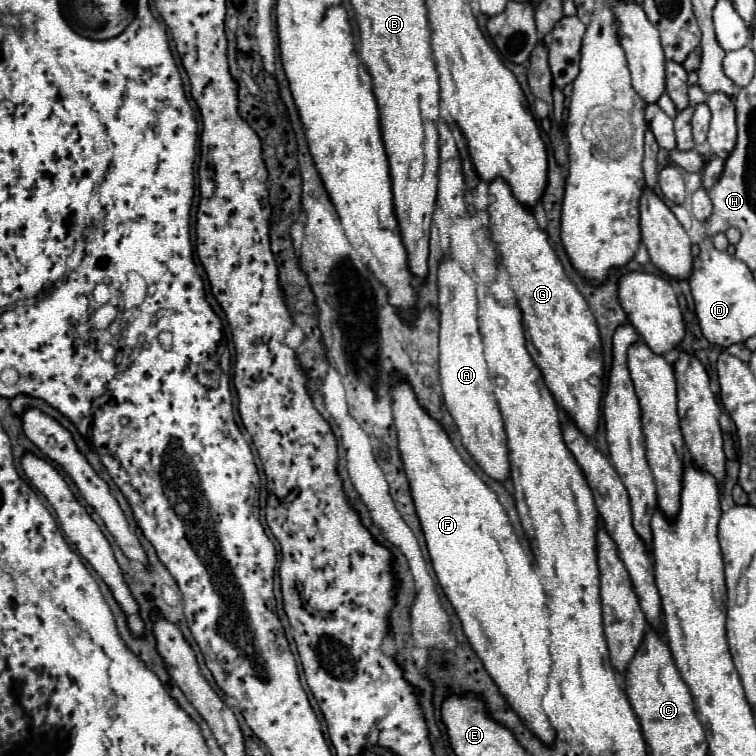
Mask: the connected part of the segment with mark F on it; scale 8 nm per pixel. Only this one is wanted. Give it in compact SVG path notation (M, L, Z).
M399 383L393 391L393 419L399 437L399 451L405 465L407 479L411 483L411 495L415 509L425 533L427 549L438 583L443 587L447 599L451 601L455 613L461 619L463 631L485 663L485 669L493 677L499 691L505 695L507 703L519 713L527 727L547 745L555 739L555 729L541 709L541 695L547 689L547 675L551 671L549 653L549 611L547 595L535 573L531 559L521 549L517 535L503 511L497 495L475 475L475 471L459 457L453 443L449 441L443 427L427 415L427 411L417 403L413 389L407 383Z

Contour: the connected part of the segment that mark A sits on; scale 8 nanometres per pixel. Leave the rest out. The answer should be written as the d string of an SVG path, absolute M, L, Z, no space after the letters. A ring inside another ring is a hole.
M443 261L437 272L439 311L439 375L443 401L451 413L463 447L473 461L495 481L509 477L507 437L497 407L491 377L483 357L483 341L477 325L477 285L455 261Z

